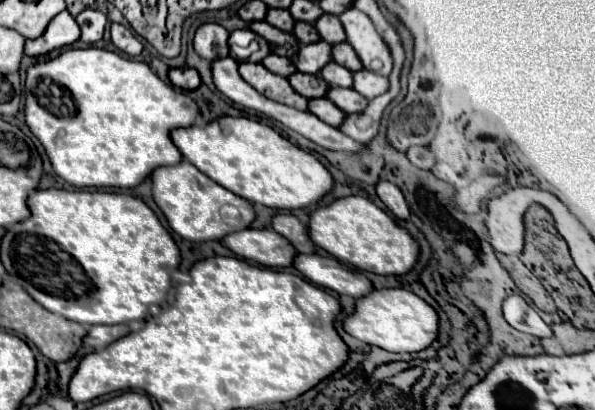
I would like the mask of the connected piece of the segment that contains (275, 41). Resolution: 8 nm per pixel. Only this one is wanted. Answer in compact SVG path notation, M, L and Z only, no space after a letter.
M251 21L247 25L247 29L251 29L253 33L261 35L263 39L267 39L267 43L271 45L271 53L277 53L277 55L293 55L295 49L299 47L295 37L291 33L285 33L285 31L279 31L275 29L273 25L269 25L267 21Z

